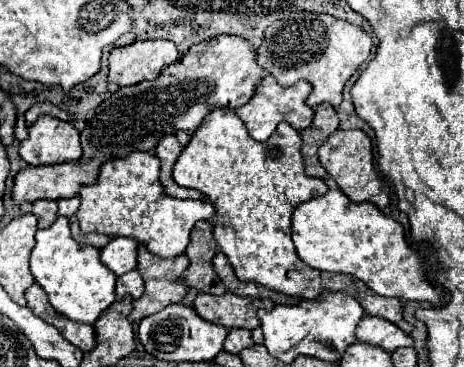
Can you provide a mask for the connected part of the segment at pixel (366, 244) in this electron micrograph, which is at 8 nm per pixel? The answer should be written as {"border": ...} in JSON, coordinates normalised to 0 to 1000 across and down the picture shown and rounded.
{"border":[[[707,518],[698,534],[651,550],[629,583],[629,654],[651,714],[668,730],[759,747],[819,807],[853,807],[901,823],[953,823],[953,785],[940,790],[918,757],[918,714],[875,659],[871,621],[823,583],[806,556],[767,556],[741,523]]]}

